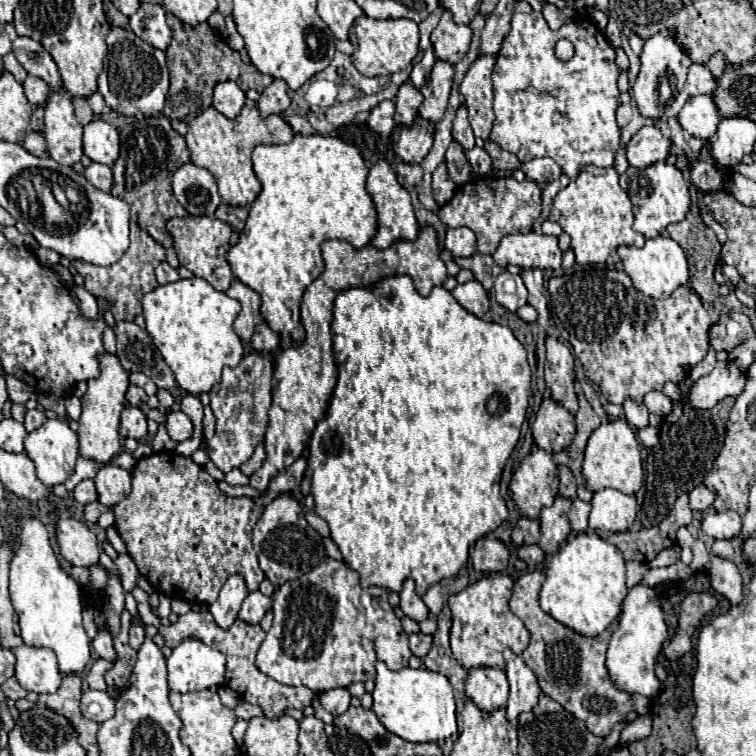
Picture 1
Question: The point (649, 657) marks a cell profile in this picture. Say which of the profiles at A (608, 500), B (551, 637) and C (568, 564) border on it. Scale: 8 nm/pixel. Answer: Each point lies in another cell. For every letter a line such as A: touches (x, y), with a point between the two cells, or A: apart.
A: apart
B: touches (608, 673)
C: touches (622, 601)

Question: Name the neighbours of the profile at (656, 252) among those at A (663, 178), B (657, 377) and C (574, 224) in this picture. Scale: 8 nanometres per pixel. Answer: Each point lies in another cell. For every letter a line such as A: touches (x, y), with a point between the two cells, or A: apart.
A: touches (655, 236)
B: touches (647, 294)
C: touches (630, 246)

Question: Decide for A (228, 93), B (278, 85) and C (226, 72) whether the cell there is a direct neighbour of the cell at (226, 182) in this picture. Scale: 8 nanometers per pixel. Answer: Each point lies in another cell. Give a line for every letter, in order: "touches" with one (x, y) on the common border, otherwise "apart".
A: touches (224, 114)
B: touches (268, 115)
C: touches (199, 114)

